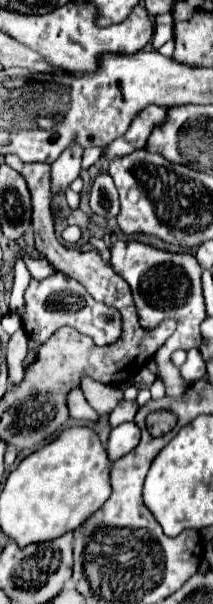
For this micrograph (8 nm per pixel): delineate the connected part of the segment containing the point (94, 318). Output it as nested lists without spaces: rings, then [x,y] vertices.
[[[56,272],[44,280],[30,280],[24,294],[24,312],[20,318],[24,332],[36,344],[44,344],[60,326],[72,326],[78,332],[90,336],[96,344],[114,344],[122,334],[122,318],[114,316],[112,312],[114,308],[96,302],[80,282]]]

